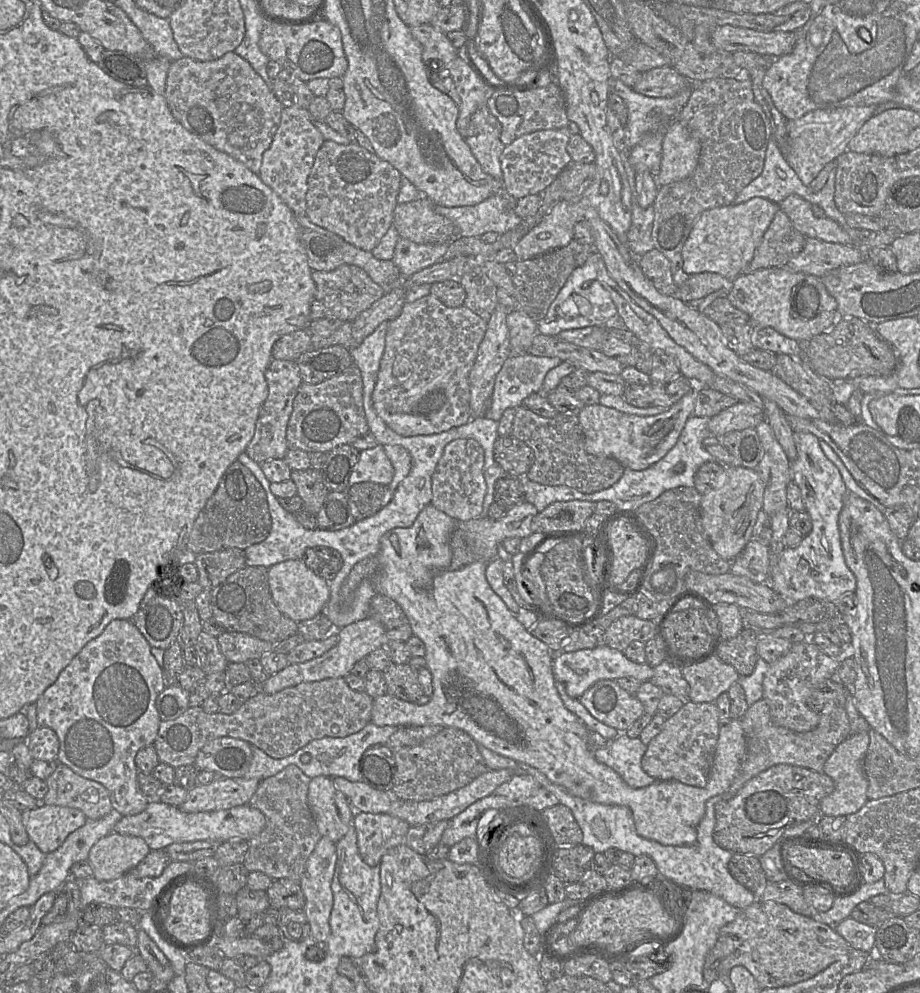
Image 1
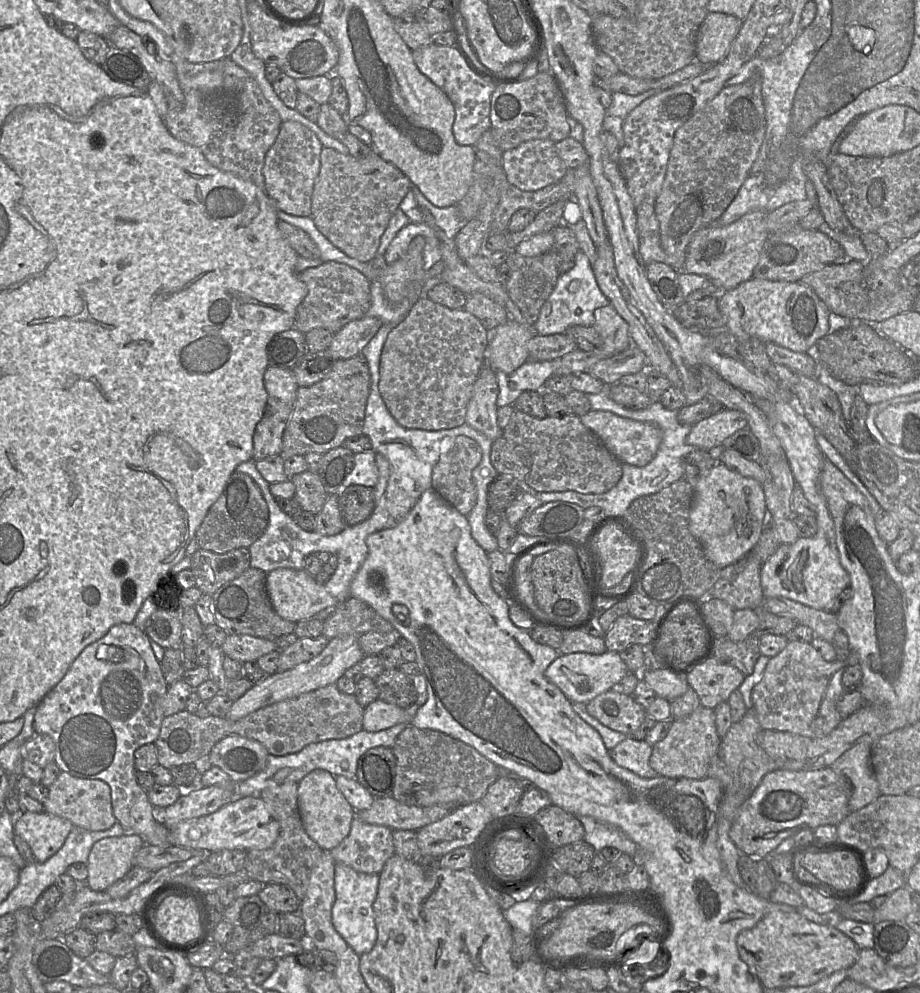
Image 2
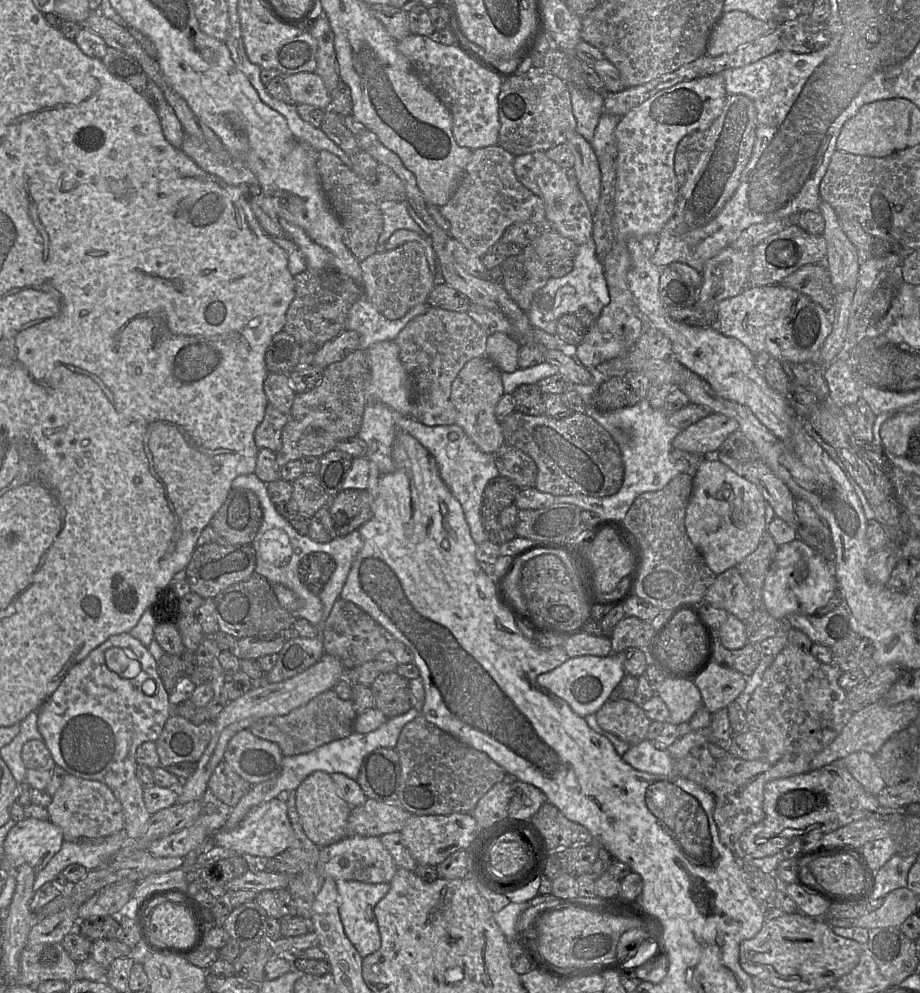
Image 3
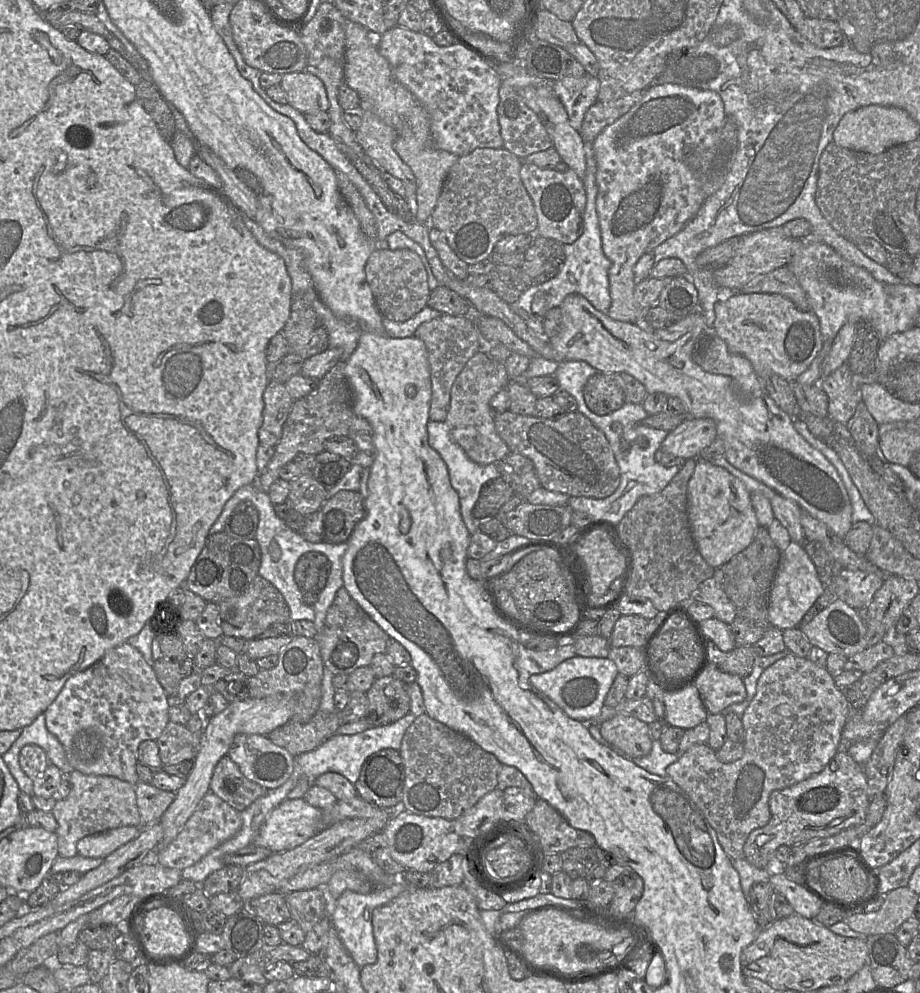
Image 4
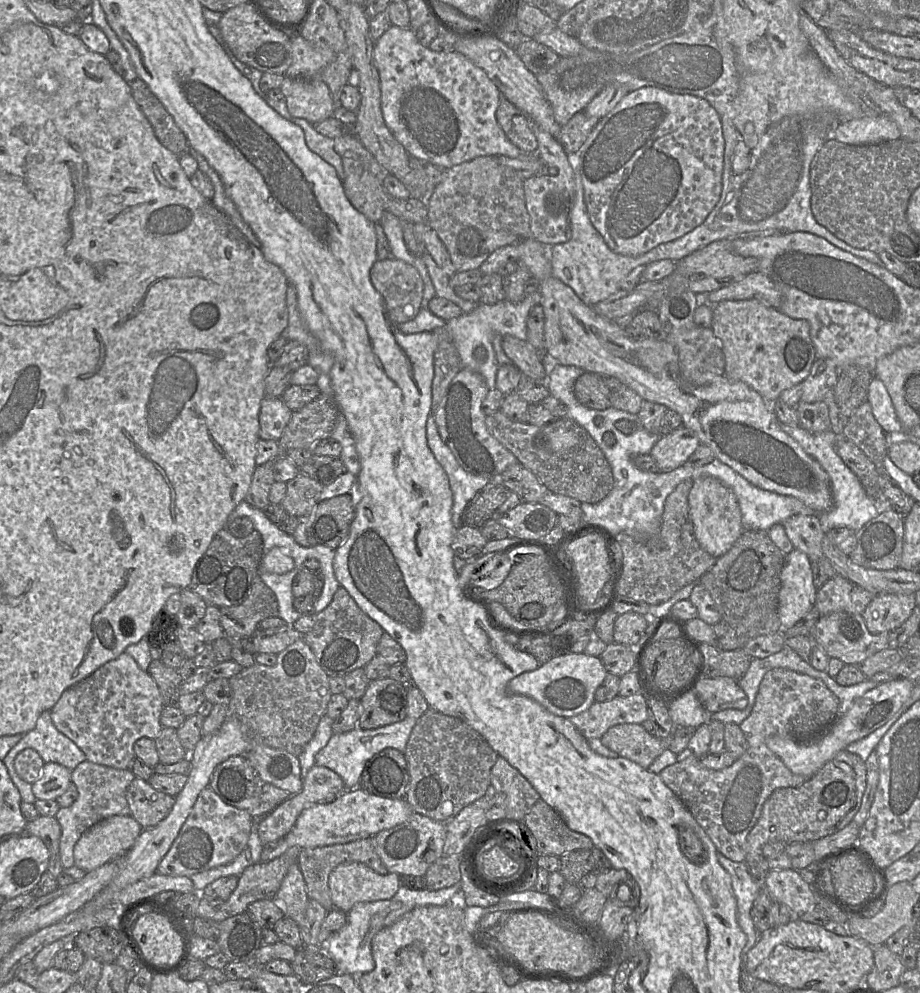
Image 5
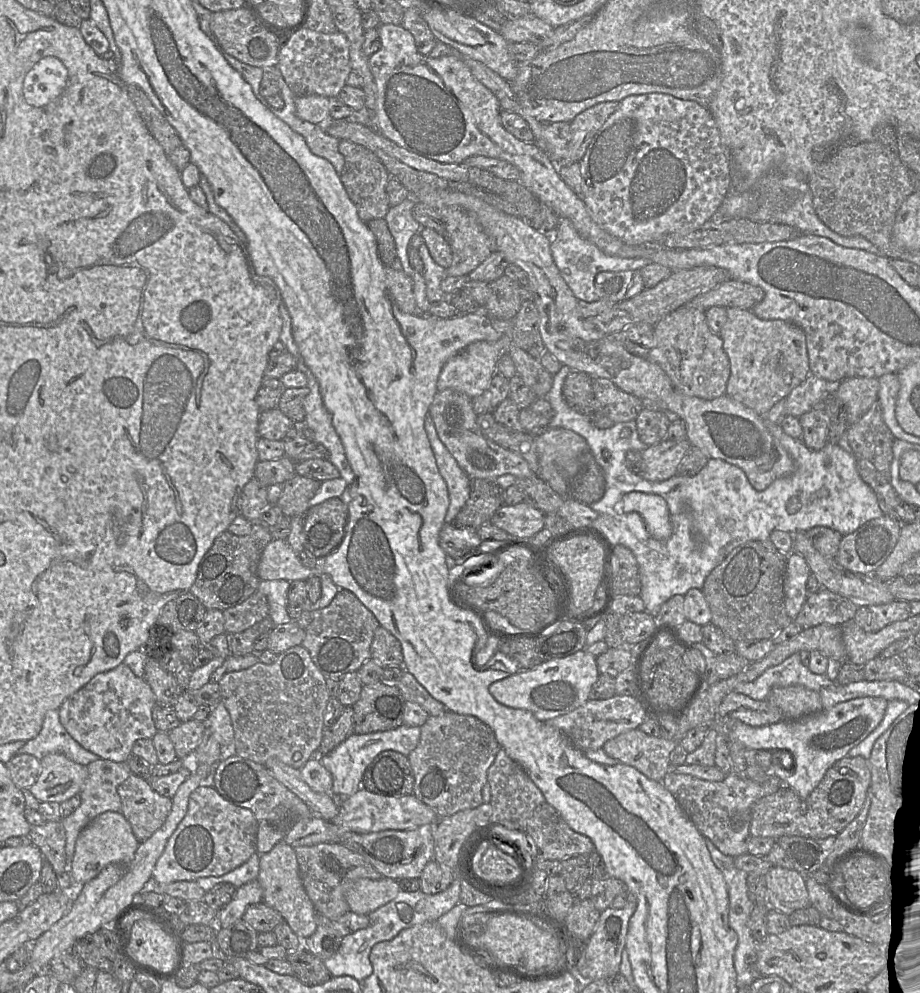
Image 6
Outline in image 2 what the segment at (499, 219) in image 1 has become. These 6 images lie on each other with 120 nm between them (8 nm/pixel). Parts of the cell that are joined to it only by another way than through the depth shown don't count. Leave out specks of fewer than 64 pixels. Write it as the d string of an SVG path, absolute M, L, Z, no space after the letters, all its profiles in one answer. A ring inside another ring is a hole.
M412 185L411 190L421 209L427 210L433 216L436 225L449 238L455 239L459 231L468 223L461 218L457 205L444 208L437 207L423 195L418 187Z

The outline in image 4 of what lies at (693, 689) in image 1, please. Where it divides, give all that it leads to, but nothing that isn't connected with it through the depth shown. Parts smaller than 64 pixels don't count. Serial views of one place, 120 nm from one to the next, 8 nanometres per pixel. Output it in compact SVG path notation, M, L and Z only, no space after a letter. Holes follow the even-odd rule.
M710 663L694 684L708 714L722 713L731 704L746 698L743 678L720 670Z

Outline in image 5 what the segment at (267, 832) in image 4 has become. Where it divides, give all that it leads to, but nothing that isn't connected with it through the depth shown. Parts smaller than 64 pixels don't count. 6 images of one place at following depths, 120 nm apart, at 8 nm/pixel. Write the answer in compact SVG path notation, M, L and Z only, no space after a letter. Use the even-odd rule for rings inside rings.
M356 787L338 794L332 802L310 805L302 811L284 837L289 847L315 848L374 837L382 830L404 823L413 813L405 799L389 799Z

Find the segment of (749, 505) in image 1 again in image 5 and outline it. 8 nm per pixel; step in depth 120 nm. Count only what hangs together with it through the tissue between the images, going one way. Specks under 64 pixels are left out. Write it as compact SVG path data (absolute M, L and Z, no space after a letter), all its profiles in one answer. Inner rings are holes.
M699 477L693 481L688 506L696 540L703 550L715 558L725 554L744 531L734 492L714 477Z

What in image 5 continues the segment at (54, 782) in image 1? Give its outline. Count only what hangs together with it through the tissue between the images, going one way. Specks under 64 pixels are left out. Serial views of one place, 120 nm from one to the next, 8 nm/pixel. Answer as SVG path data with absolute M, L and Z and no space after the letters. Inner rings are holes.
M88 760L71 771L71 781L77 787L78 797L71 806L60 807L55 815L61 827L59 851L63 868L75 865L74 846L85 831L110 816L131 815L126 790L135 778L131 769L116 769Z

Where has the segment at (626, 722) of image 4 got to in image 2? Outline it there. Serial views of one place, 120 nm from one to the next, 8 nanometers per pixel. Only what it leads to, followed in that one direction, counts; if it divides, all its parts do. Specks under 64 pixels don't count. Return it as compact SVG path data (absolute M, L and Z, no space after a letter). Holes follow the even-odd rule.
M612 689L586 703L586 710L604 726L627 736L632 735L646 718L646 709L631 695Z

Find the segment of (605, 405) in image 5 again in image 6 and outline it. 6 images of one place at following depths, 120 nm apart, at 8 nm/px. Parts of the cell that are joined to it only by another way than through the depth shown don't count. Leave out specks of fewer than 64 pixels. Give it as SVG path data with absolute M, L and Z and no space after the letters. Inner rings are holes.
M571 371L563 383L563 397L570 408L584 415L596 412L596 398L593 378L589 375Z

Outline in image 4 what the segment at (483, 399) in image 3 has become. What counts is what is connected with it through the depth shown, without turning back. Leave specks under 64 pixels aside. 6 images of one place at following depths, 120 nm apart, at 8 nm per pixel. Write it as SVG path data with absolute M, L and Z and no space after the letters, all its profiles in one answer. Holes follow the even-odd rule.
M487 346L467 361L452 385L445 423L448 425L452 440L479 465L497 463L510 453L508 446L495 429L494 417L490 411L491 399L506 385L507 383L499 379L496 361L488 354Z

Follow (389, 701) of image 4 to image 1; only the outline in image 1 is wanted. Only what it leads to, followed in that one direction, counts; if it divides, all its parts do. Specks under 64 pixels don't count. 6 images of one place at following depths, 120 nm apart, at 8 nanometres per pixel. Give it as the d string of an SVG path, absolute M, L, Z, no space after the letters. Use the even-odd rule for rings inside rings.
M392 663L383 672L386 682L386 694L409 703L416 703L423 695L418 673L419 670L415 670L408 663Z

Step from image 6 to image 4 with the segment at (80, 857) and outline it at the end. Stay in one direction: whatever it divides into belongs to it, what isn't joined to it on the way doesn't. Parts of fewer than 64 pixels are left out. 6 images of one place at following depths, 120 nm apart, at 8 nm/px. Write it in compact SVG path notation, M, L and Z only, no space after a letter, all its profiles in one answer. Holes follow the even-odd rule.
M124 826L88 835L77 843L77 853L87 858L104 859L119 847L137 837L141 827Z

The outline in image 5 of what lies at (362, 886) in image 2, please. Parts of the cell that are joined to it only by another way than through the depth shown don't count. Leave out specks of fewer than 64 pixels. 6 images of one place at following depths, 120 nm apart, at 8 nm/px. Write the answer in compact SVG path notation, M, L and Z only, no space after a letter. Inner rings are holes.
M461 881L439 890L409 889L400 886L397 893L390 899L373 902L358 902L346 913L345 925L335 932L327 941L326 952L333 959L338 975L361 976L375 968L371 952L371 942L374 935L388 927L412 909L426 905L446 905L455 902L461 894Z

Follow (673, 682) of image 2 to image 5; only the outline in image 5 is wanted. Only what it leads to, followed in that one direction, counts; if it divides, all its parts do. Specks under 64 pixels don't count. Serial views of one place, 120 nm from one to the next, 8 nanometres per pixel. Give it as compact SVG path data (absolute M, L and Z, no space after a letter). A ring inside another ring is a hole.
M692 690L668 707L671 720L676 727L699 727L708 723L708 713L701 704L696 691Z

